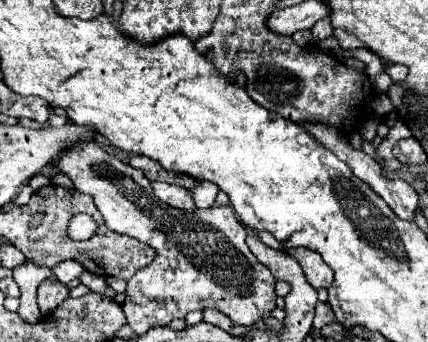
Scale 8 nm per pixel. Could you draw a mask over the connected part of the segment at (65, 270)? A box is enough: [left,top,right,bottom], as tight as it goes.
[52,260,84,284]

